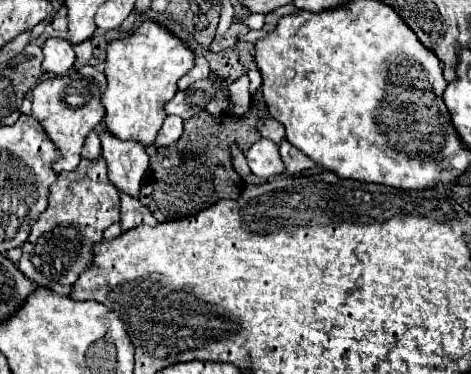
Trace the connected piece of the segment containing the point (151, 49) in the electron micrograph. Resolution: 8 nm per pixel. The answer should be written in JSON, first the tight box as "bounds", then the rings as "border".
{"bounds":[102,22,192,148],"border":[[[144,22],[124,40],[110,42],[104,66],[108,86],[102,94],[106,130],[120,140],[134,140],[144,148],[154,146],[158,130],[166,118],[164,104],[176,96],[176,82],[190,72],[192,62],[192,50],[188,50],[182,42],[176,42],[168,30],[154,22]]]}

